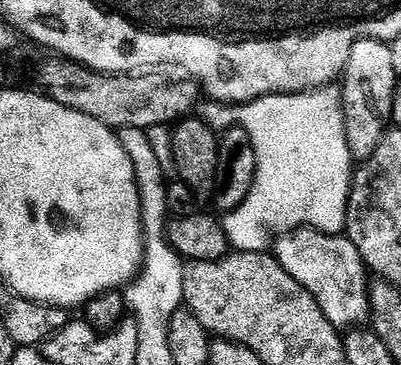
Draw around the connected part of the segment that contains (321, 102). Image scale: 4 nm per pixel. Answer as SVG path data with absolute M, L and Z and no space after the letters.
M341 87L316 88L313 92L297 92L294 96L261 96L248 104L222 106L217 110L219 112L215 114L213 123L222 130L243 128L248 138L252 138L252 146L256 150L256 178L252 190L235 212L225 213L224 216L231 249L265 252L277 237L287 236L297 228L315 228L325 236L345 233L352 161L346 142Z

